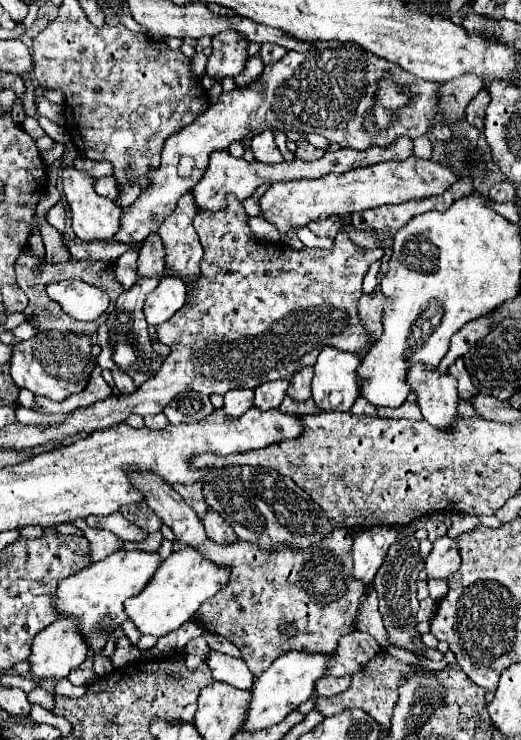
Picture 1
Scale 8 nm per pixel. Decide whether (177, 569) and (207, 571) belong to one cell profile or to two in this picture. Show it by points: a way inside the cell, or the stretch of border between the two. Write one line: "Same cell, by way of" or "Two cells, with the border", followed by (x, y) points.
Same cell, by way of (192, 573)

